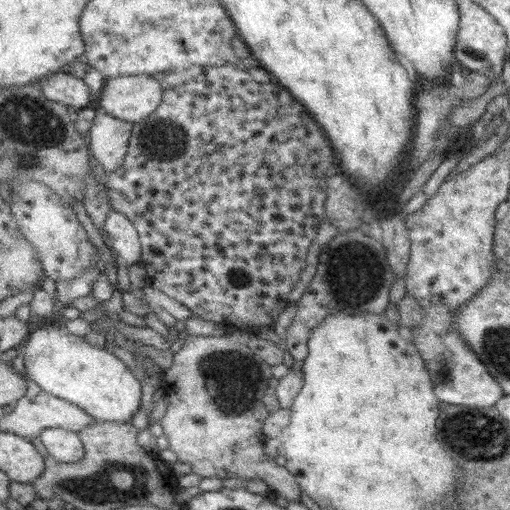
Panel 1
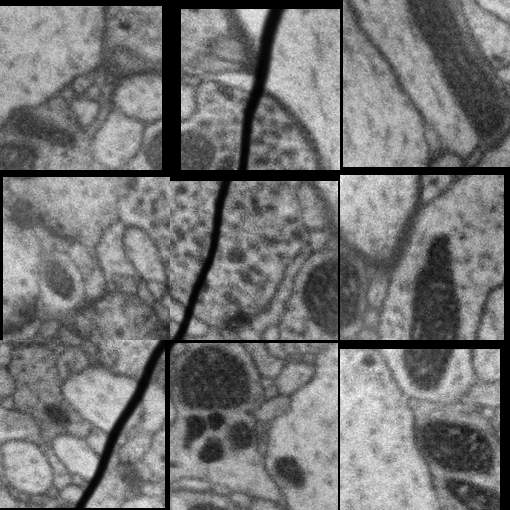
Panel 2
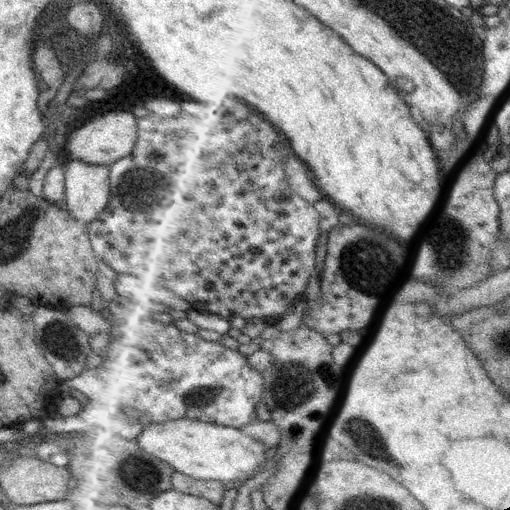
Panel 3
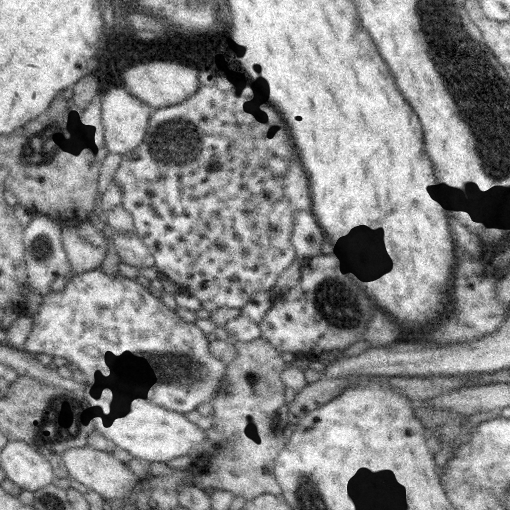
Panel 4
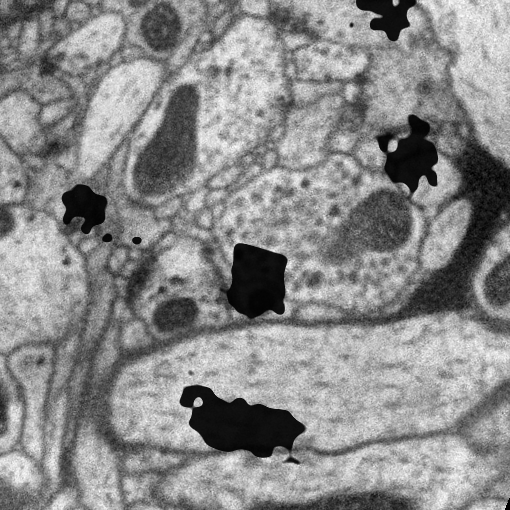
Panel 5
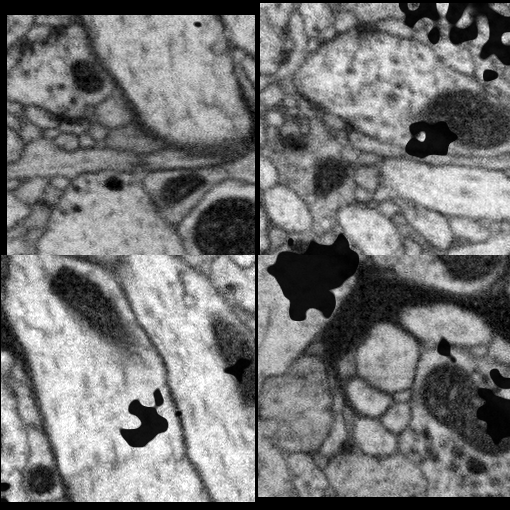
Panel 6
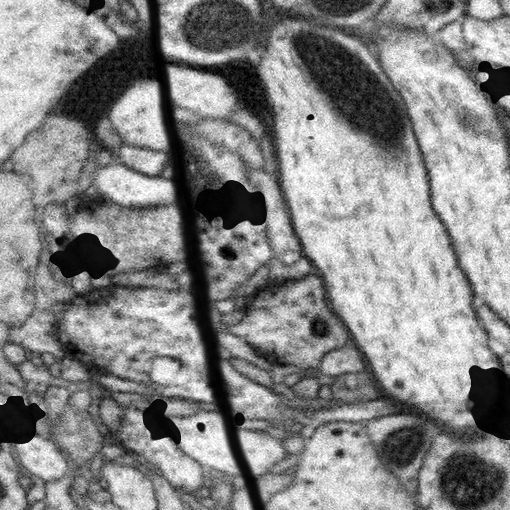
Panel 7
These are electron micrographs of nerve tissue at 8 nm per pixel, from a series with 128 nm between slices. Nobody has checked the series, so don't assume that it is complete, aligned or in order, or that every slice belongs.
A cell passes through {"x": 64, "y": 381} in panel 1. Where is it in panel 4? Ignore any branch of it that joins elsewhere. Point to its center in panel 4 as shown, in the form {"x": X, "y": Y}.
{"x": 147, "y": 431}

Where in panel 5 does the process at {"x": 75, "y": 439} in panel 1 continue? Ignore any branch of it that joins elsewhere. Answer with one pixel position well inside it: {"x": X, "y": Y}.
{"x": 93, "y": 43}

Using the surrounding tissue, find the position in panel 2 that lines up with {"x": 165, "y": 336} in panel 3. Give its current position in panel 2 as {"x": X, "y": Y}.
{"x": 143, "y": 309}

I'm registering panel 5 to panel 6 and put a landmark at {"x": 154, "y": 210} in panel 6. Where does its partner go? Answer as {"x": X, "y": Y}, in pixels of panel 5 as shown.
{"x": 22, "y": 331}

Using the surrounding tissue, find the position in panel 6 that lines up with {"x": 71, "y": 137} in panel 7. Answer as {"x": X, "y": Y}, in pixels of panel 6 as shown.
{"x": 314, "y": 383}

